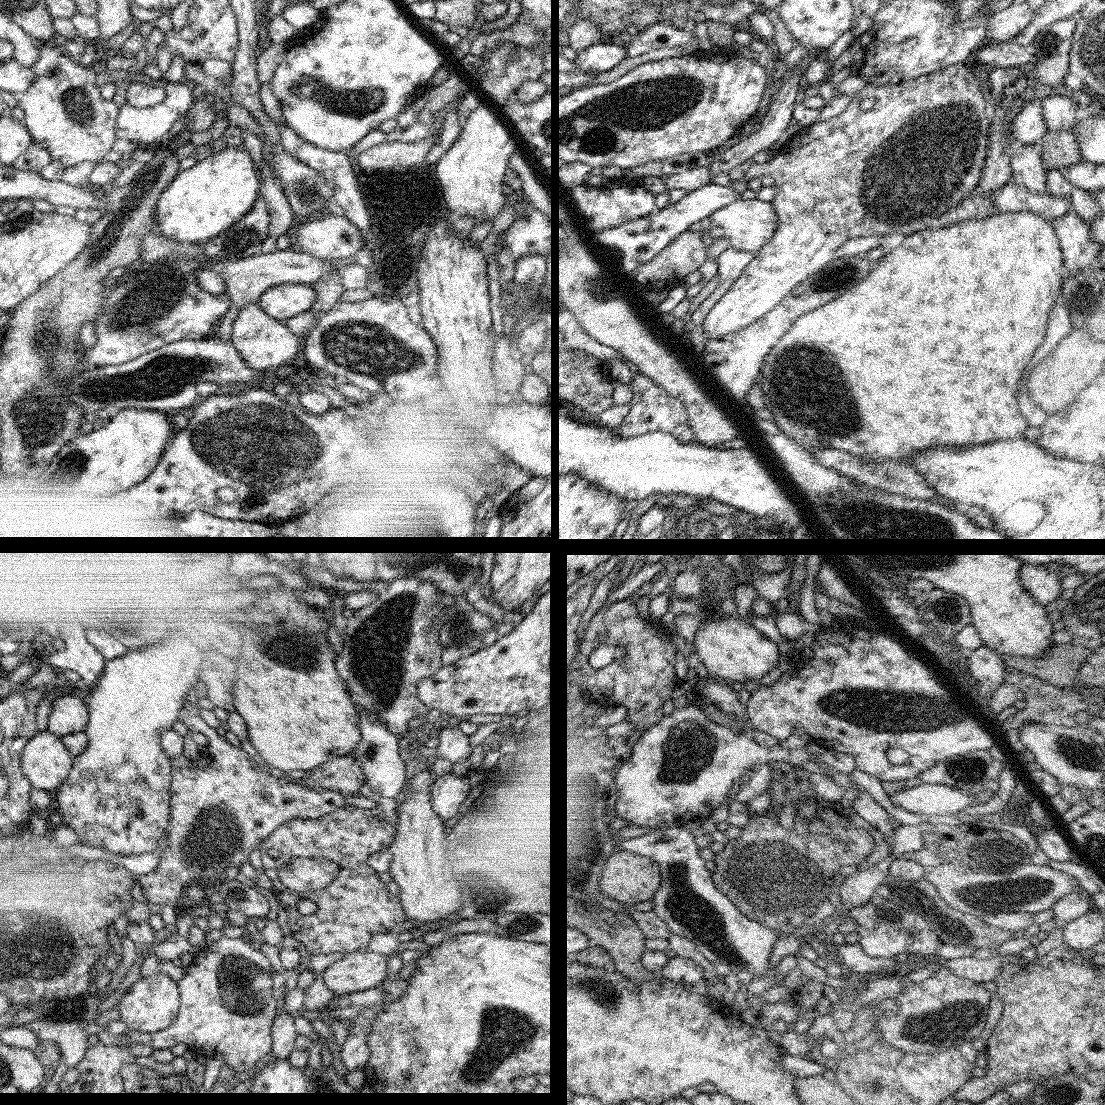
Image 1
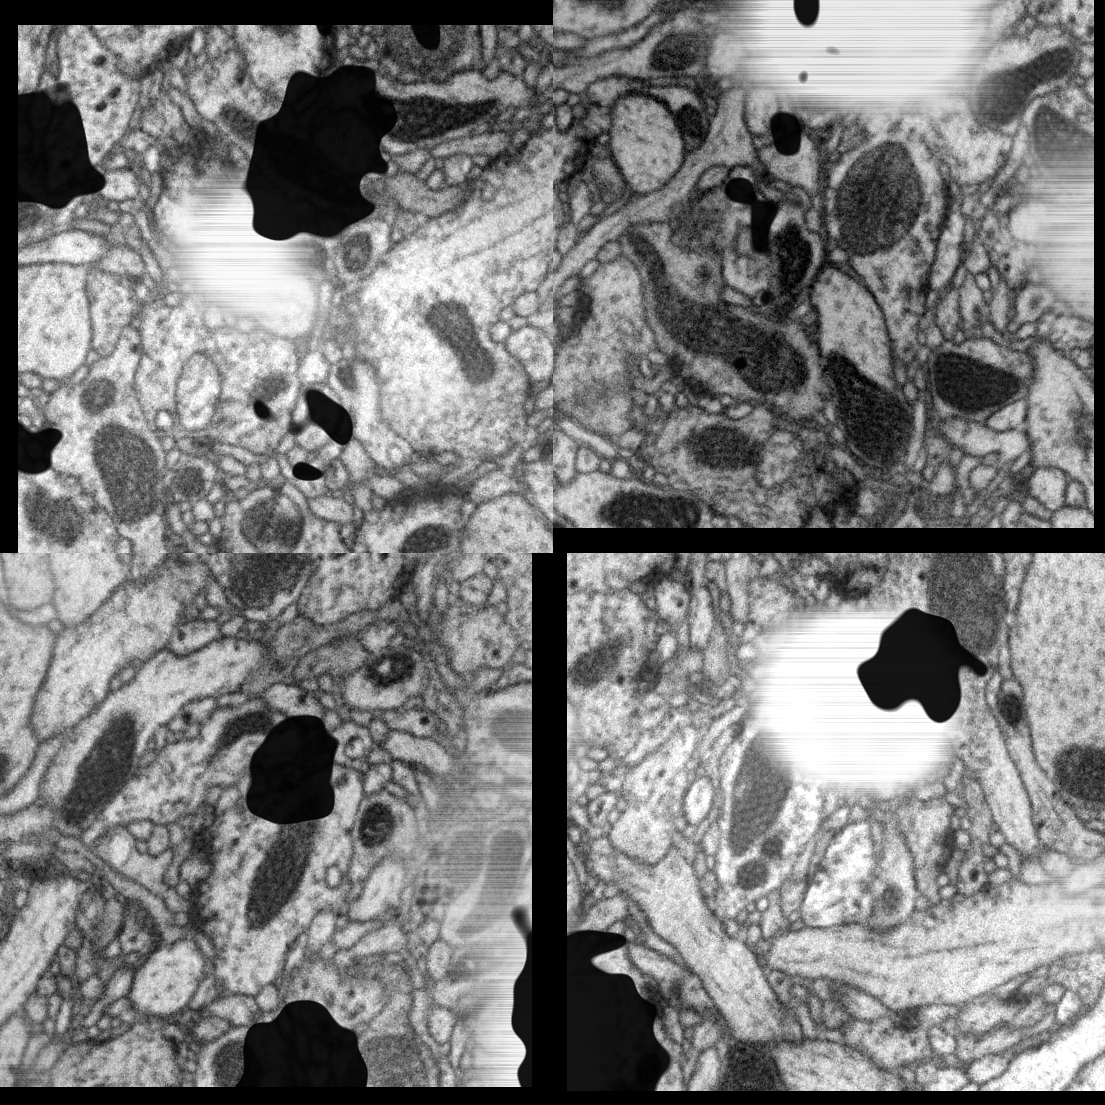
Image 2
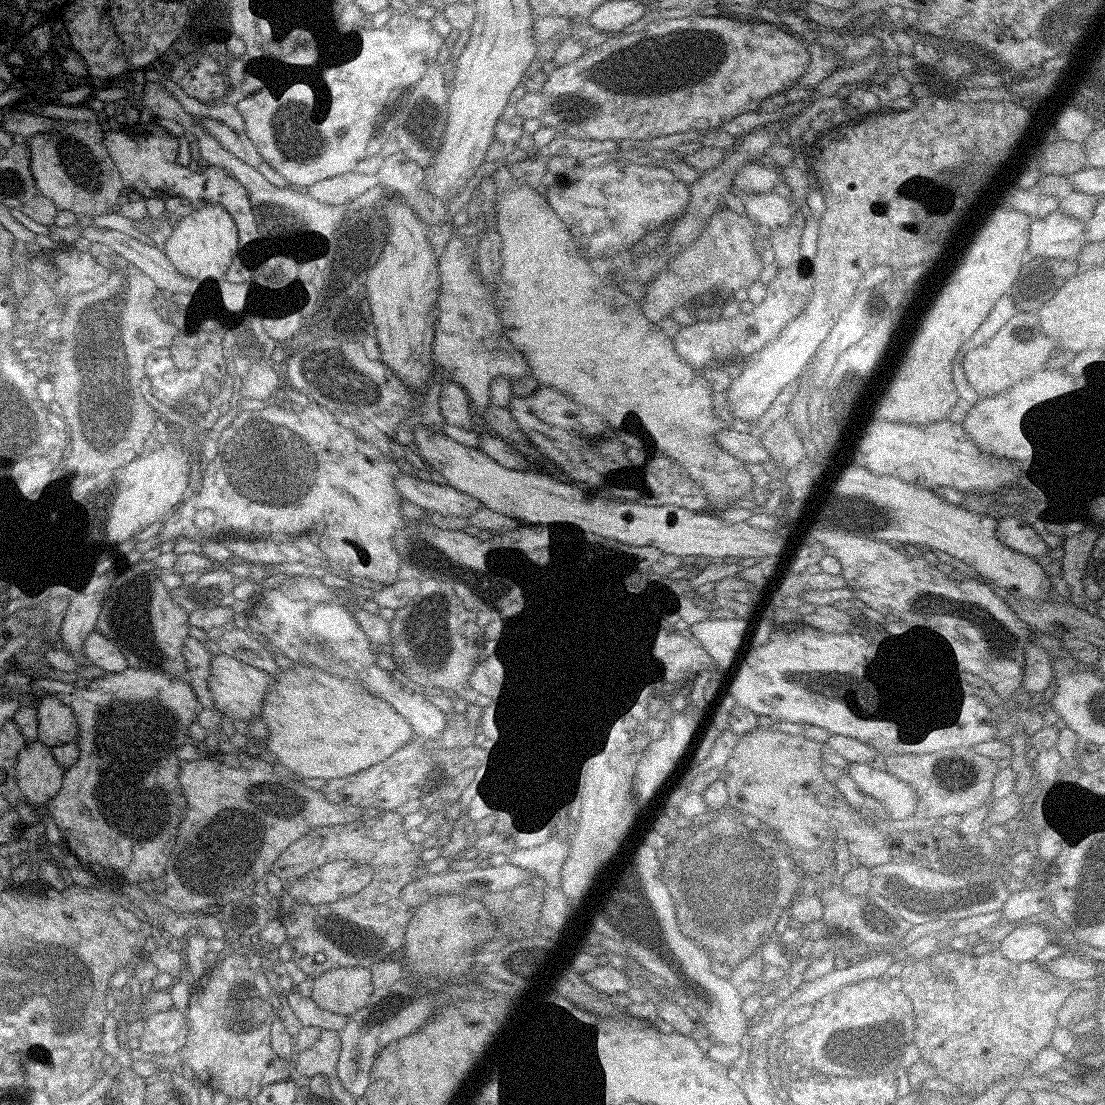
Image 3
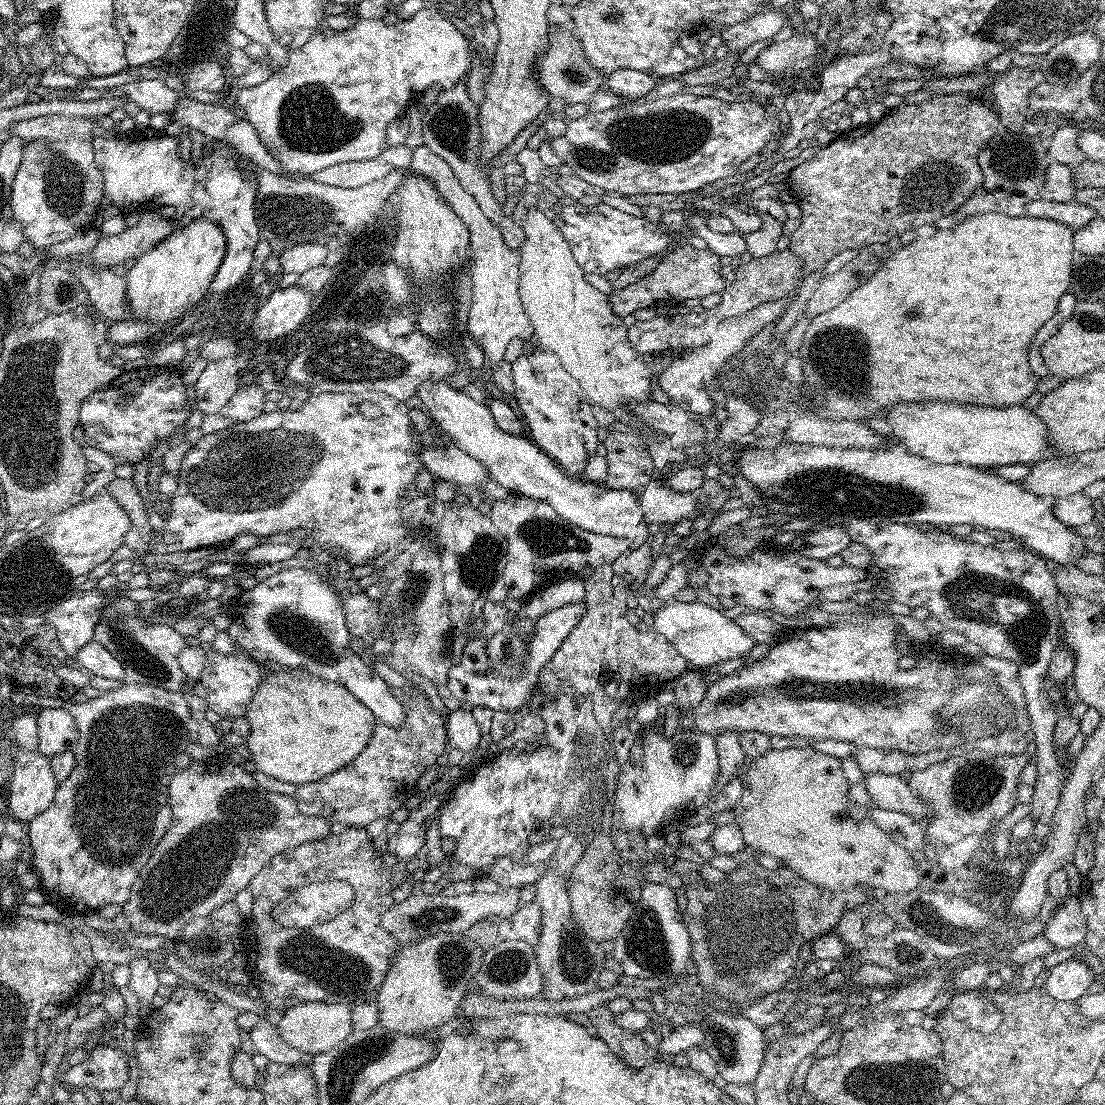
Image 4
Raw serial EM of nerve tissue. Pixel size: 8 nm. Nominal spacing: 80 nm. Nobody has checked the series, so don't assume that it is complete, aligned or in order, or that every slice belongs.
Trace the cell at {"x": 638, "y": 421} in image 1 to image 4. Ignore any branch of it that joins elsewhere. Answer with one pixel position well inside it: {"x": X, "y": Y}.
{"x": 629, "y": 465}

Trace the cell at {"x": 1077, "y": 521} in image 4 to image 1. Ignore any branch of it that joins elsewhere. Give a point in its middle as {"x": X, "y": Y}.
{"x": 1043, "y": 584}

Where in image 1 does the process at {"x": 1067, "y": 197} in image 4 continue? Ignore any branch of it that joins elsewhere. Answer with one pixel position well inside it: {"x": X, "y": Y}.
{"x": 1029, "y": 169}

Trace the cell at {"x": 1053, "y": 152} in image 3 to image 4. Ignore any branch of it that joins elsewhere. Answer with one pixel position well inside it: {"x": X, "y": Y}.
{"x": 1090, "y": 175}

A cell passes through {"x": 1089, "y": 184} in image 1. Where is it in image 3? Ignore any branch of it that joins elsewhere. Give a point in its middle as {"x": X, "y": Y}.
{"x": 1096, "y": 182}

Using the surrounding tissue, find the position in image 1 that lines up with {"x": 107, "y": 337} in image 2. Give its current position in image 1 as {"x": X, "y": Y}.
{"x": 314, "y": 783}

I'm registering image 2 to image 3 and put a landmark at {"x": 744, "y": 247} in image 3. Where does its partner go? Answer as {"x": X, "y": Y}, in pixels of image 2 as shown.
{"x": 923, "y": 802}

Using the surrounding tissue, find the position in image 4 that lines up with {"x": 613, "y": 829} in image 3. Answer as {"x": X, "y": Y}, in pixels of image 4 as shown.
{"x": 582, "y": 835}

